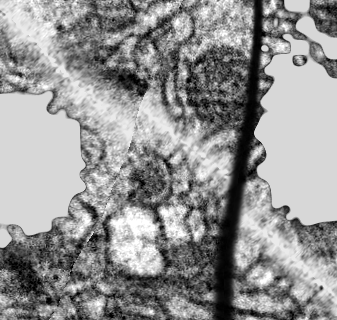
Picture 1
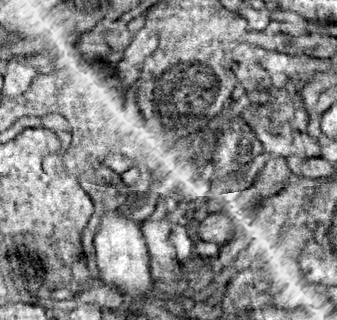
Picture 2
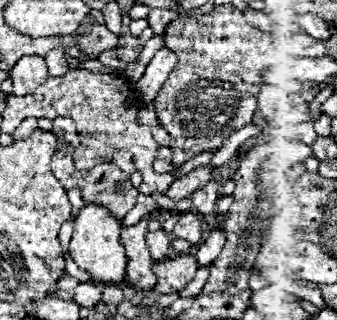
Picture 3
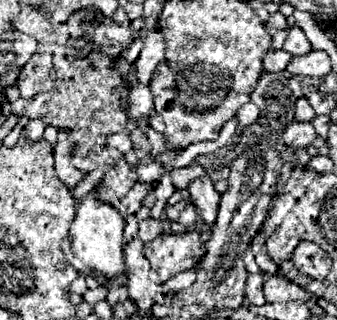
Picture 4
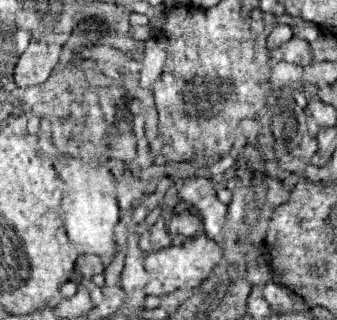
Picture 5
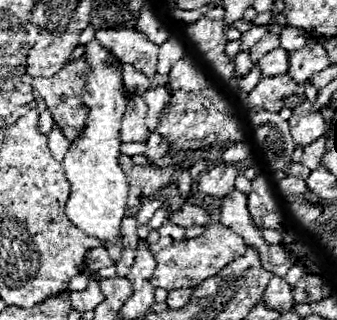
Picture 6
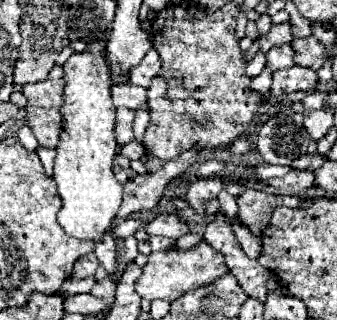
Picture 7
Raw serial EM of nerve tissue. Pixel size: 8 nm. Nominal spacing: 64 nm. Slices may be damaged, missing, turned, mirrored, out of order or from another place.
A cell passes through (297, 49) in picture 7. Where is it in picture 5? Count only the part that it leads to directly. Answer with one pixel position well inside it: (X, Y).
(327, 48)

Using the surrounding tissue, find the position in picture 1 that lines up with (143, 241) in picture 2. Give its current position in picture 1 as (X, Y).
(158, 224)

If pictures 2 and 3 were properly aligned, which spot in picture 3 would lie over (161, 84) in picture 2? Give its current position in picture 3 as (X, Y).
(183, 100)

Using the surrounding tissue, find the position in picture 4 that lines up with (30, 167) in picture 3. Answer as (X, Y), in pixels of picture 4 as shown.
(34, 170)

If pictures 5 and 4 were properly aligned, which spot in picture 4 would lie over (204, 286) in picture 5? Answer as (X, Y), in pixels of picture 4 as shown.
(200, 276)

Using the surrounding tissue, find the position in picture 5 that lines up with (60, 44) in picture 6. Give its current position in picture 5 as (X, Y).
(46, 54)

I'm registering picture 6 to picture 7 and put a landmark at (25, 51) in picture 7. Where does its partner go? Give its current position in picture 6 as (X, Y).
(37, 43)

